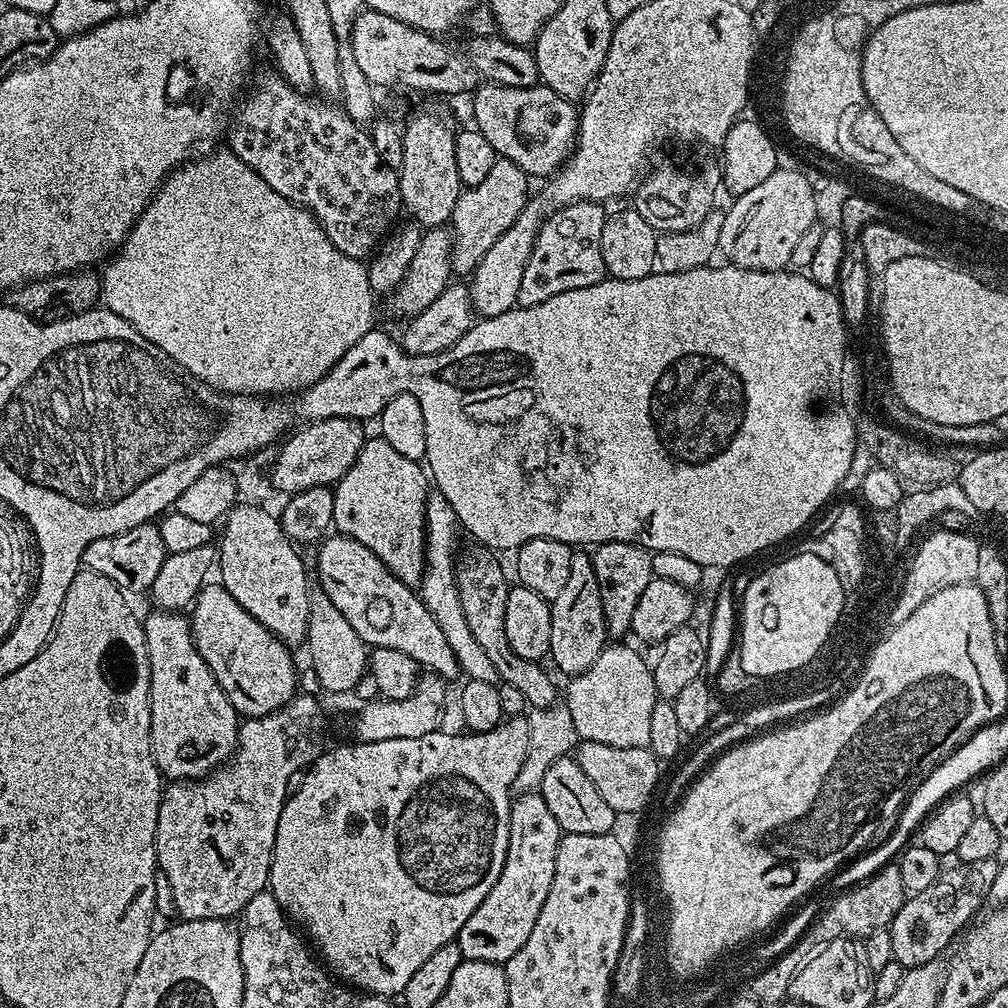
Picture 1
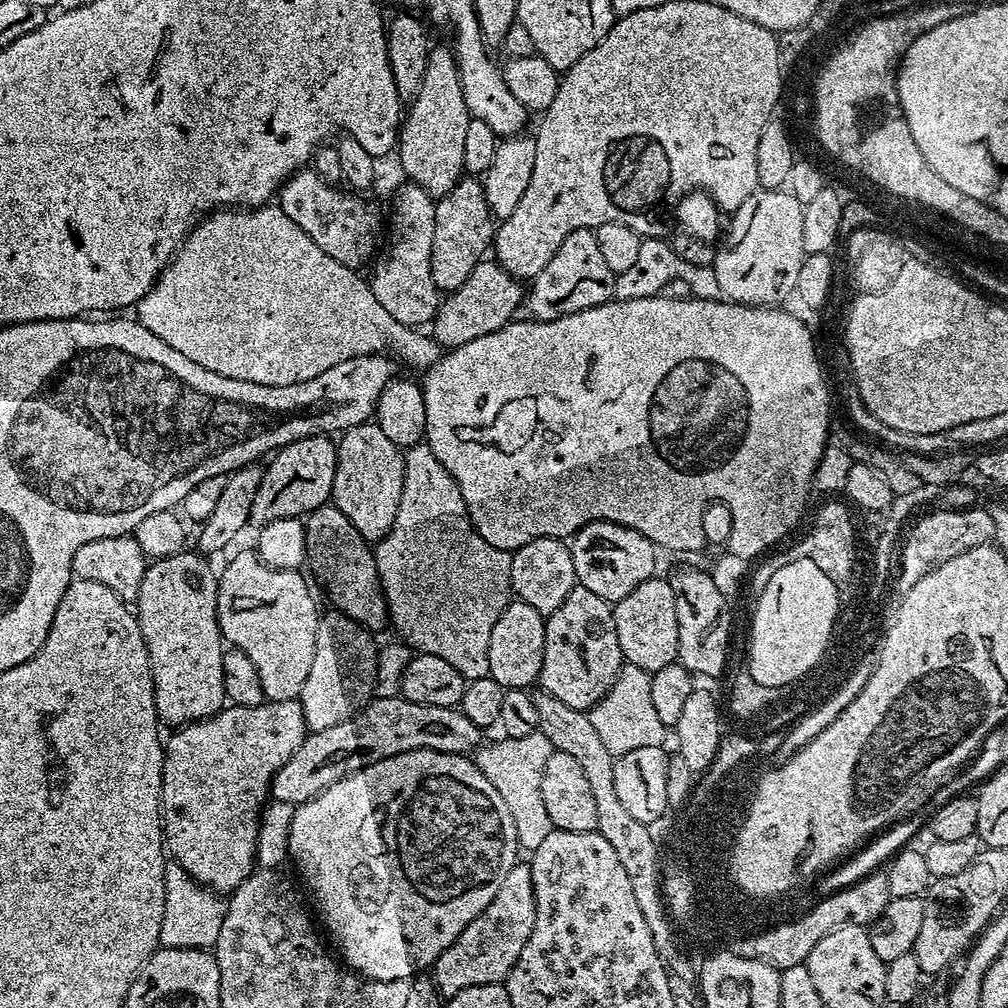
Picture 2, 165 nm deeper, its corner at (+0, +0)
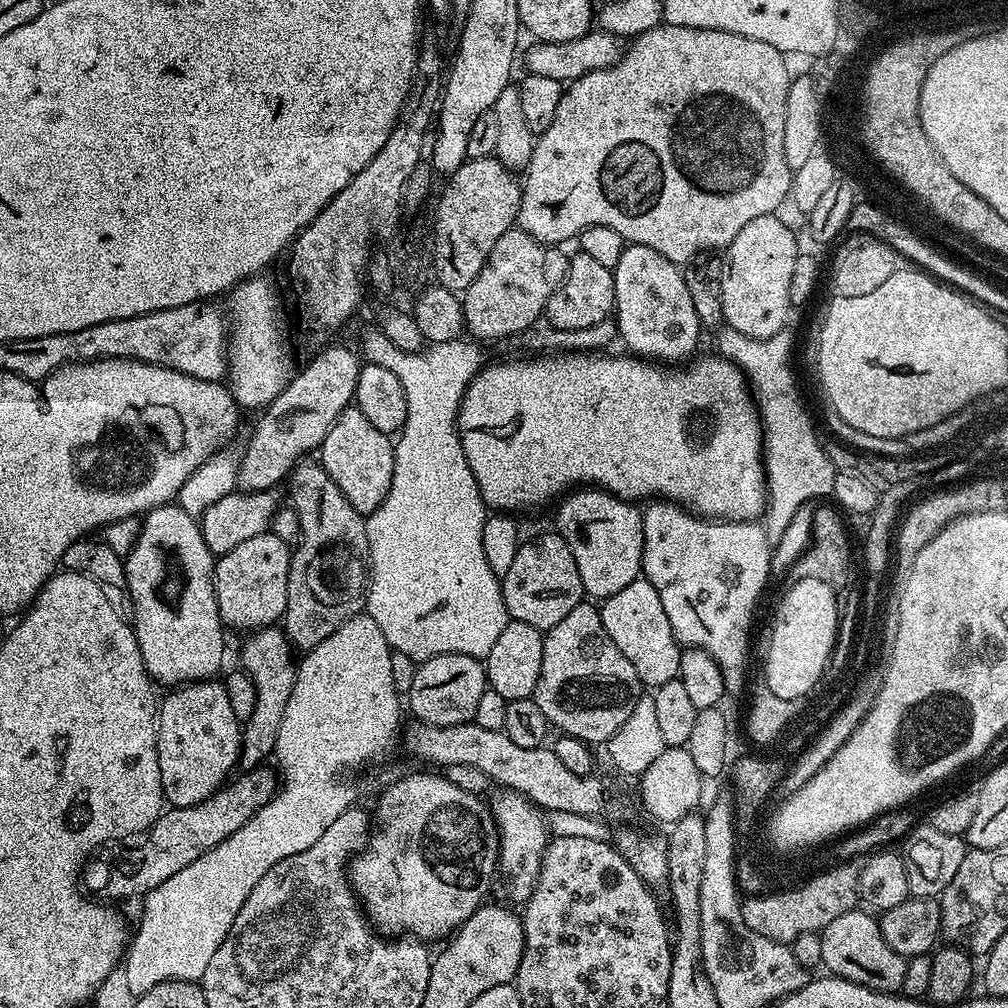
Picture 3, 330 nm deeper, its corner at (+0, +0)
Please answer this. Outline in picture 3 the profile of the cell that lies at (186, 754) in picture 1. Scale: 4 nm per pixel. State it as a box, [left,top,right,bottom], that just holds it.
[123,502,226,686]

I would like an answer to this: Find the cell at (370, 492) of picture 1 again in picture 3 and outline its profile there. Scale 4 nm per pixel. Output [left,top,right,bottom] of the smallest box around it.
[318,406,396,514]

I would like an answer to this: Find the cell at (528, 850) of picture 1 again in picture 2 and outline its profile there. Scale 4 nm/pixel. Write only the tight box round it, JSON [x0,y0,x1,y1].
[434,862,536,998]

